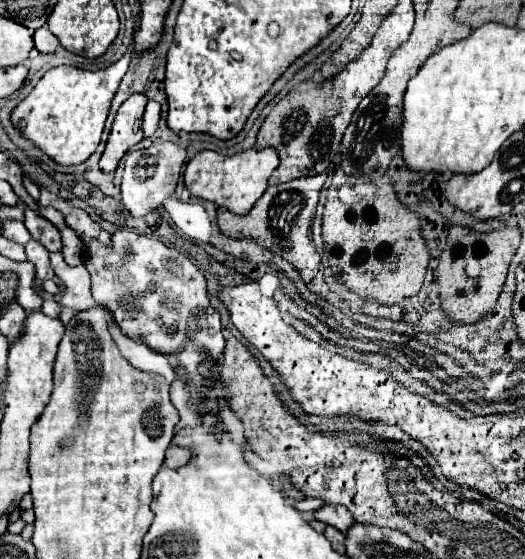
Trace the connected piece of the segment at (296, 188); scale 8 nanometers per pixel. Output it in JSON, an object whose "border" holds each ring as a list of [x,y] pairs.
{"border":[[[321,173],[317,177],[297,177],[287,183],[269,185],[263,197],[253,205],[253,209],[243,215],[235,217],[235,213],[227,209],[219,209],[217,213],[217,225],[219,231],[227,237],[253,237],[257,243],[281,257],[285,257],[303,277],[305,283],[309,283],[321,265],[321,255],[317,253],[317,247],[311,239],[311,223],[315,217],[315,207],[319,201],[319,191],[327,179],[327,173]]]}

